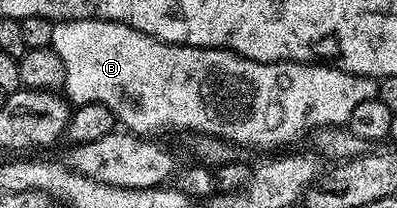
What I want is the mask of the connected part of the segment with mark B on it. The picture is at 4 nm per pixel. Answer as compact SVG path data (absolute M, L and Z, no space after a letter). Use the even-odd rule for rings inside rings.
M63 20L53 25L53 46L63 58L63 66L67 66L67 82L63 89L64 95L74 105L102 104L112 110L114 117L121 120L126 129L134 134L153 134L153 131L166 124L169 128L190 128L190 133L206 136L220 136L234 146L240 144L254 144L257 148L271 148L275 144L285 144L303 132L318 128L331 128L348 125L351 114L363 102L378 99L378 81L371 76L360 76L345 72L341 68L334 68L324 62L282 62L280 64L264 64L258 60L249 60L245 56L220 48L192 48L186 44L168 44L156 40L154 36L143 34L126 24L114 20Z

